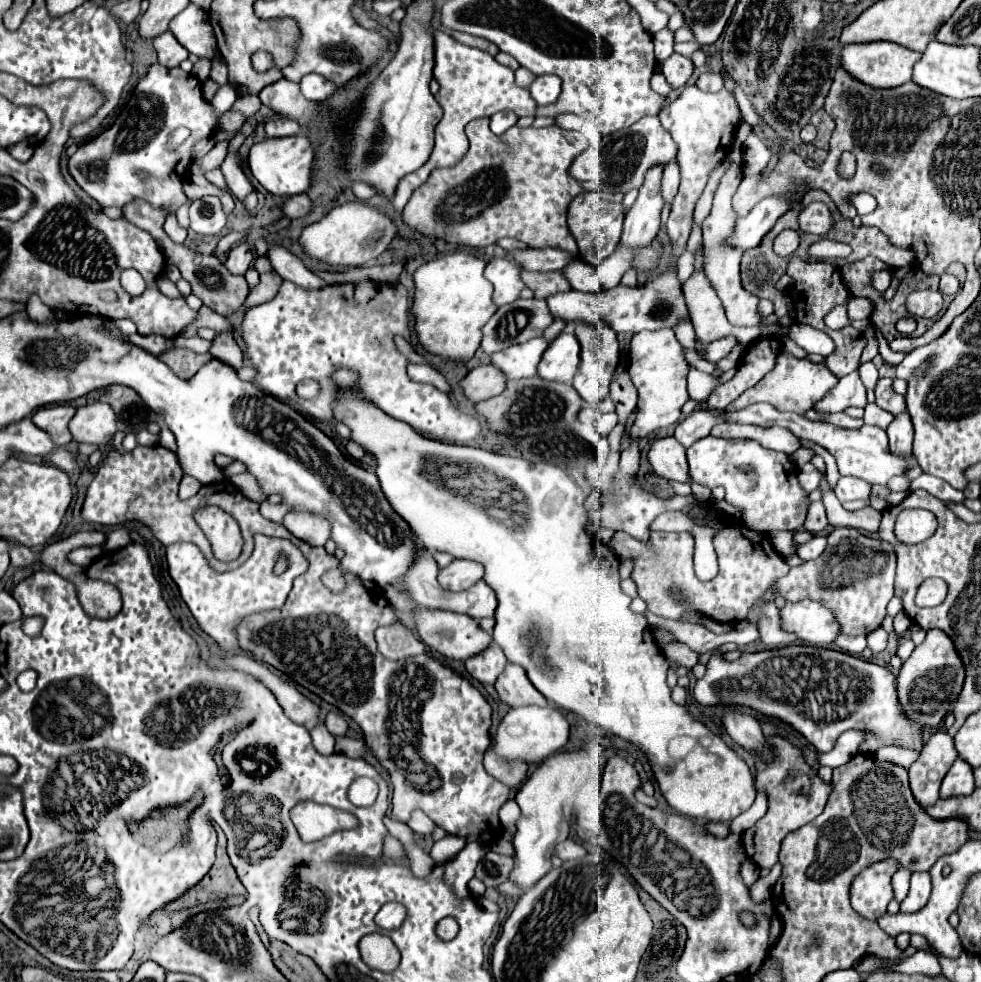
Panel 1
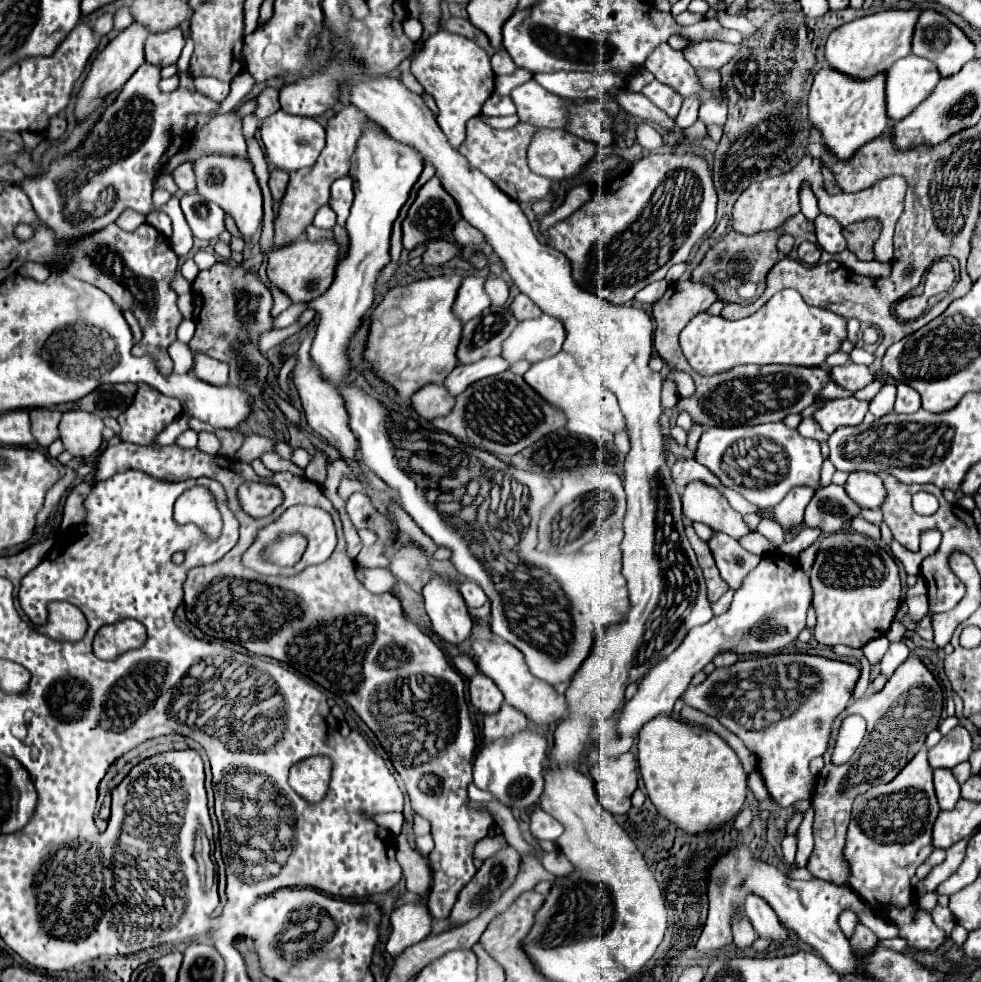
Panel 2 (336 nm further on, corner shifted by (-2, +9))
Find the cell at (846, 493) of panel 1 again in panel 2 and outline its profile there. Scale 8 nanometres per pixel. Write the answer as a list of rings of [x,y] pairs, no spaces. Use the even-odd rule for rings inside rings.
[[[852,472],[844,488],[848,496],[862,508],[880,508],[882,500],[886,500],[882,480],[870,472]]]

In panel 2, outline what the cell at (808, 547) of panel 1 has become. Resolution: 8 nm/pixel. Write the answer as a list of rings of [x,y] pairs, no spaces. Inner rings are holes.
[[[792,488],[786,494],[786,498],[778,506],[768,508],[768,512],[762,518],[770,518],[772,514],[772,518],[776,518],[784,528],[794,528],[802,524],[804,508],[808,506],[812,496],[814,496],[812,488]]]

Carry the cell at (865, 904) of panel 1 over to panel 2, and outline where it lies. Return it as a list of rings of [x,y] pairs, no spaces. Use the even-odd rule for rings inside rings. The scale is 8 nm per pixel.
[[[920,750],[892,782],[878,784],[854,798],[844,846],[844,858],[850,868],[850,888],[866,900],[876,916],[898,926],[898,936],[916,950],[938,950],[948,942],[946,932],[932,922],[930,912],[920,908],[910,884],[916,868],[934,850],[932,824],[938,812],[940,806],[932,786],[932,768],[926,750]]]

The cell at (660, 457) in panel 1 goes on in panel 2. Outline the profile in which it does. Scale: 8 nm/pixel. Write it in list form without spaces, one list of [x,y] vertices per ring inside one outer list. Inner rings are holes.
[[[690,482],[686,486],[682,494],[682,510],[686,518],[726,532],[734,540],[740,540],[754,532],[742,520],[742,514],[730,508],[728,500],[716,488],[704,482]]]

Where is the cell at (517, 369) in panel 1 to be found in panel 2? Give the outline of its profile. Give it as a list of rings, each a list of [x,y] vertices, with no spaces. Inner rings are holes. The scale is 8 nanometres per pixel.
[[[494,356],[494,358],[484,358],[480,362],[474,362],[474,364],[468,364],[468,366],[462,366],[458,364],[454,368],[454,372],[450,372],[450,376],[446,376],[444,380],[444,388],[452,394],[452,396],[458,396],[462,394],[470,384],[482,380],[482,378],[488,378],[488,376],[494,376],[494,374],[500,374],[508,368],[506,360],[502,356]]]

